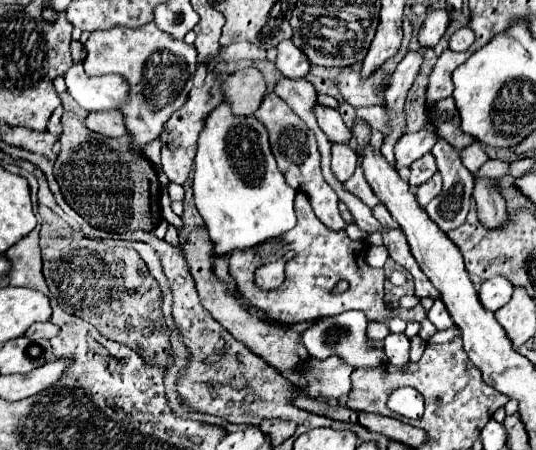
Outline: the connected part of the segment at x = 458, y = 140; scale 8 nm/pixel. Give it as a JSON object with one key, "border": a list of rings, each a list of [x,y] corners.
{"border":[[[443,98],[435,106],[431,106],[429,108],[429,120],[435,124],[439,138],[445,138],[457,150],[463,150],[475,142],[475,138],[469,138],[469,134],[465,134],[459,128],[461,122],[459,122],[459,114],[457,114],[457,106],[455,106],[453,98]]]}

